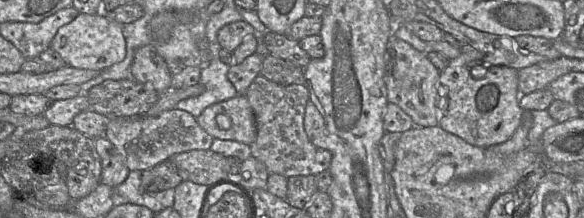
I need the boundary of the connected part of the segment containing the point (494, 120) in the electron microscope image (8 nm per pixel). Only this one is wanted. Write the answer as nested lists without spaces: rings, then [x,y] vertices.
[[[466,45],[461,48],[461,54],[450,60],[448,66],[440,73],[439,82],[447,88],[447,111],[440,115],[439,127],[446,132],[460,137],[470,145],[489,148],[508,141],[521,124],[524,110],[519,105],[518,70],[507,66],[491,66],[483,78],[472,76],[470,68],[481,64],[484,54],[467,52]]]

